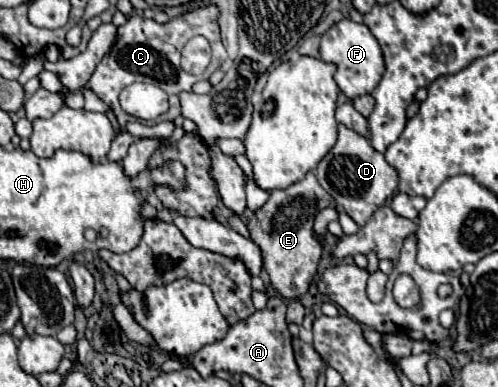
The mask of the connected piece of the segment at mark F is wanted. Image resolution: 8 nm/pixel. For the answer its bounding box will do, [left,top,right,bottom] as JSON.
[319,18,385,100]

